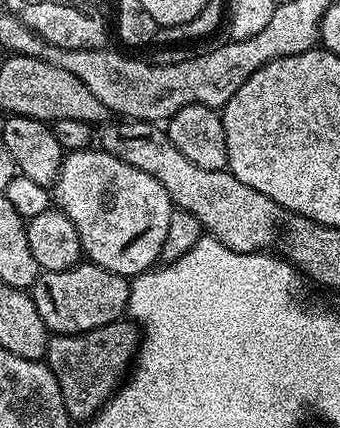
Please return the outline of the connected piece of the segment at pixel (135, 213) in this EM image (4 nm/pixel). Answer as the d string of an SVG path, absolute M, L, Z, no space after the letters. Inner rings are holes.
M72 150L59 169L53 202L62 214L73 220L86 261L124 276L143 274L159 262L173 207L169 192L149 172L117 160L107 150Z

